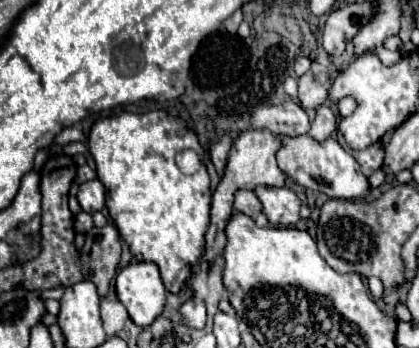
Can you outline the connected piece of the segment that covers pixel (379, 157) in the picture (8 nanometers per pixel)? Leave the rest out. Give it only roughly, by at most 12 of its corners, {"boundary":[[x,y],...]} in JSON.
{"boundary":[[342,136],[338,142],[356,158],[362,174],[370,176],[382,168],[384,144],[352,150]]}

